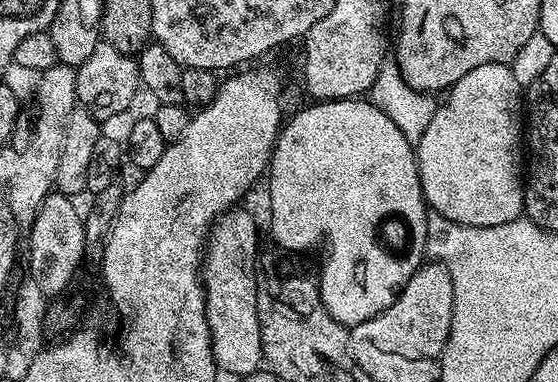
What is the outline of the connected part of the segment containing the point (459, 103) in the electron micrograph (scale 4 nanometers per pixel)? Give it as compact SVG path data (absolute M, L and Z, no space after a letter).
M489 63L476 65L472 73L464 73L460 81L445 92L446 100L439 102L434 109L432 121L428 121L428 129L424 129L424 137L416 144L416 158L418 160L418 176L422 182L422 192L426 198L426 206L433 214L448 217L448 221L456 221L460 225L473 227L491 227L504 225L508 221L523 218L527 188L524 186L524 88L516 81L510 66L504 63Z

